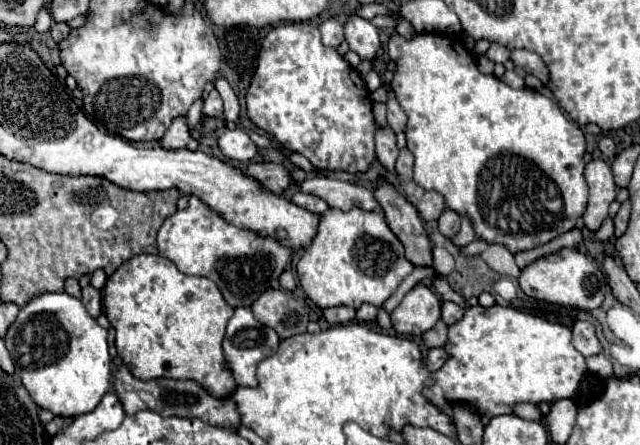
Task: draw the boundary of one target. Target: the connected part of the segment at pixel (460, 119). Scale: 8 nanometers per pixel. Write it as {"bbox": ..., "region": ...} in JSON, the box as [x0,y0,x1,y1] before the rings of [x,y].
{"bbox":[386,33,588,253],"region":[[[394,33],[386,51],[396,63],[390,87],[408,117],[404,133],[414,155],[414,181],[420,187],[438,191],[450,209],[466,215],[480,239],[504,245],[512,253],[544,245],[576,227],[588,201],[584,181],[586,139],[556,101],[530,87],[514,89],[494,75],[484,75],[464,41],[456,37],[414,33],[408,39]]]}

